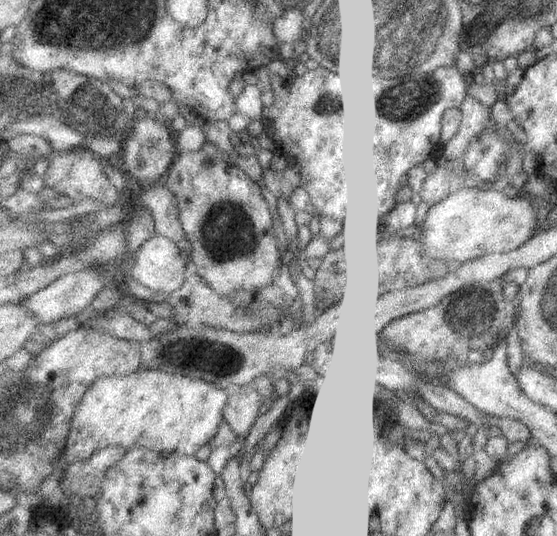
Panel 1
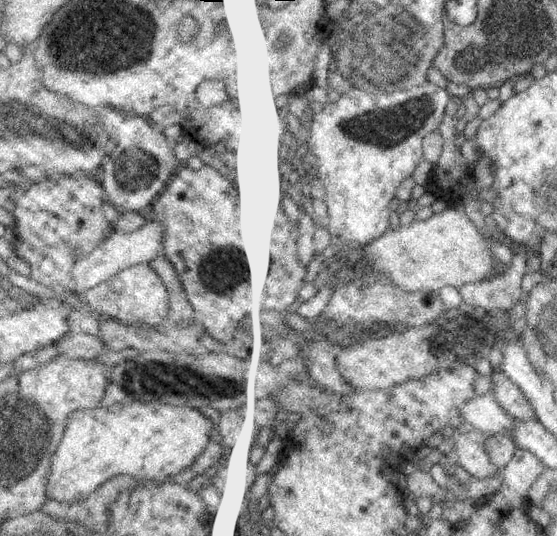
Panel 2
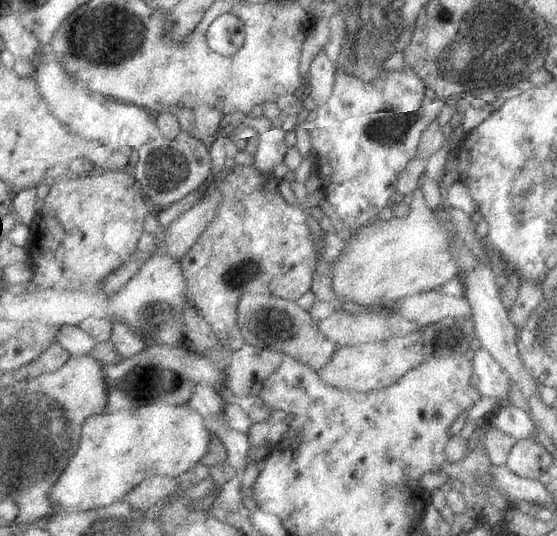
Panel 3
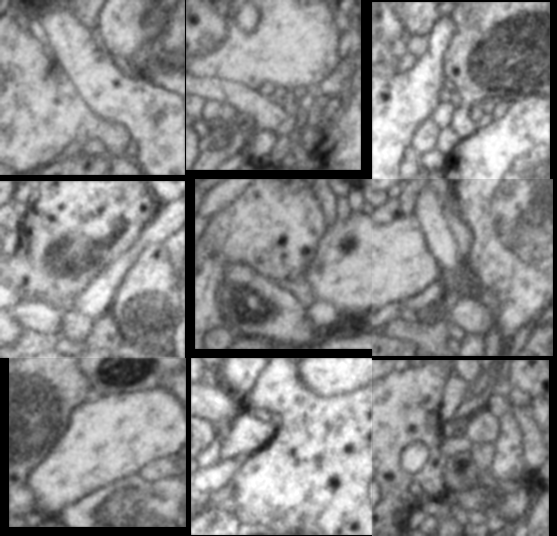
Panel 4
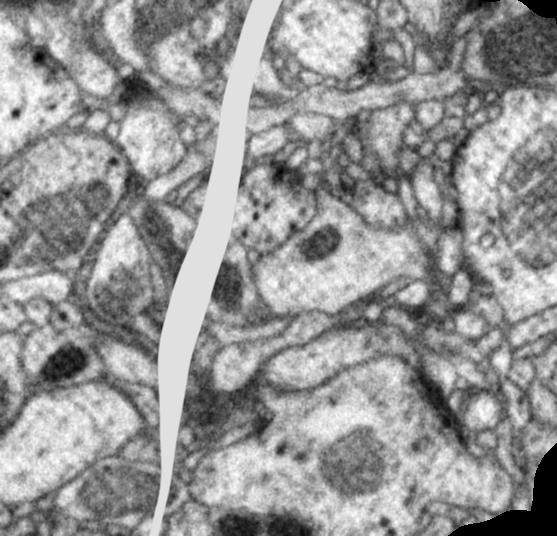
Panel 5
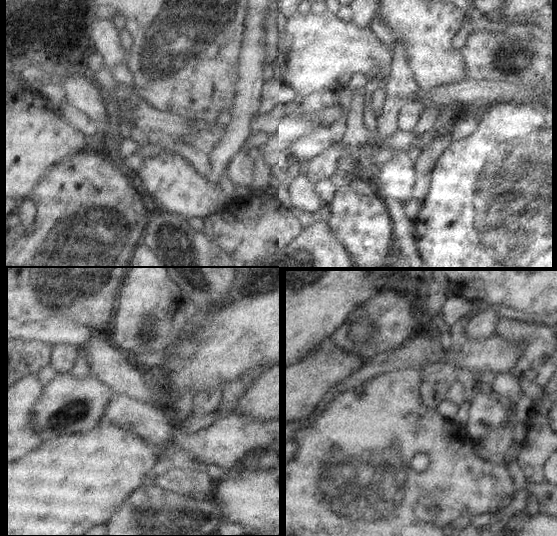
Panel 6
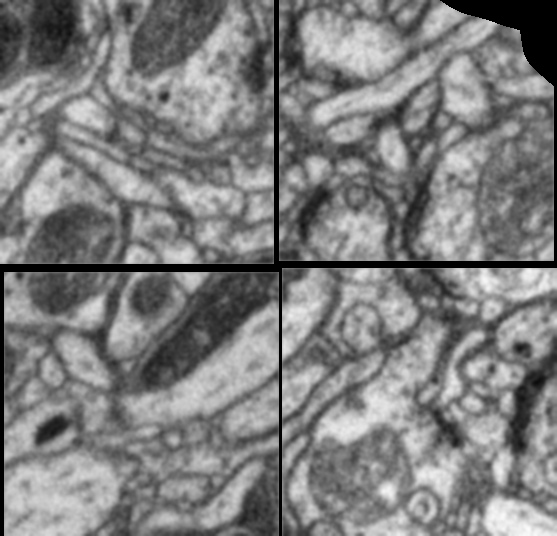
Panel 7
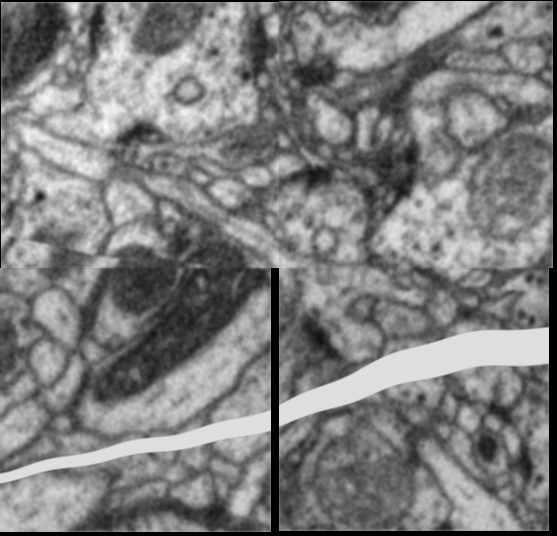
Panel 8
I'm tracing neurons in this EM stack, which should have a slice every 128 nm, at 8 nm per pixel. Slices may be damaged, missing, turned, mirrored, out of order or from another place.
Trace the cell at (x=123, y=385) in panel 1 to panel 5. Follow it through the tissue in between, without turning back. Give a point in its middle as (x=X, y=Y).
(x=60, y=434)

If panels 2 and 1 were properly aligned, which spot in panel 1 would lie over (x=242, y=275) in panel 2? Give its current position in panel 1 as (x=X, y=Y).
(x=249, y=251)

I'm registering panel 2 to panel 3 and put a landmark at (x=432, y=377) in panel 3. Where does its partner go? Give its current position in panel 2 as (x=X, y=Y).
(x=433, y=379)

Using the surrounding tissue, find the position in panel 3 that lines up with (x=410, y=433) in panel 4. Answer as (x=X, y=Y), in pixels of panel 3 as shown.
(x=427, y=428)

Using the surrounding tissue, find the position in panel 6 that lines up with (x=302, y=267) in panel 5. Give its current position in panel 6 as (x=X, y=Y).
(x=302, y=287)

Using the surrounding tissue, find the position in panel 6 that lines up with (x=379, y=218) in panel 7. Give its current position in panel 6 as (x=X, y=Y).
(x=377, y=223)

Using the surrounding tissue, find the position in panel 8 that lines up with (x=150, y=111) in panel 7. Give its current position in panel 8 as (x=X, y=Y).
(x=140, y=104)

